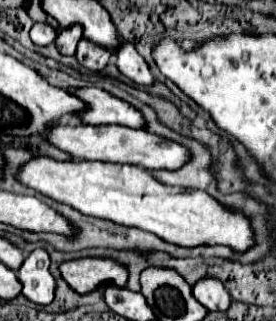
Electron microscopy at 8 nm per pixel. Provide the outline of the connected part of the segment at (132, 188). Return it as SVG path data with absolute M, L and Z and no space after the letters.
M36 156L18 168L16 178L42 196L68 204L86 216L136 226L178 246L226 244L238 252L252 246L252 230L246 216L230 212L202 190L166 186L140 166L98 160L60 162L48 156Z

